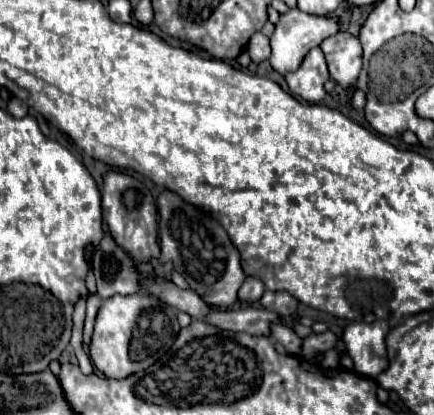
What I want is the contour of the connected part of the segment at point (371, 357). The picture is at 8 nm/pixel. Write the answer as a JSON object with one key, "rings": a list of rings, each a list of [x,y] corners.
{"rings":[[[388,321],[374,323],[350,323],[344,329],[344,343],[348,355],[354,359],[354,371],[376,379],[388,369],[386,335],[390,331]]]}

